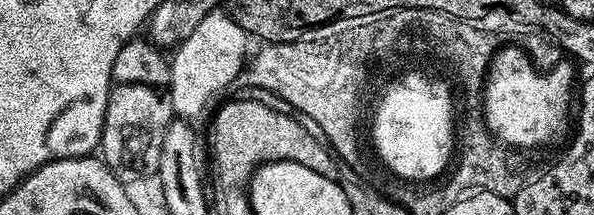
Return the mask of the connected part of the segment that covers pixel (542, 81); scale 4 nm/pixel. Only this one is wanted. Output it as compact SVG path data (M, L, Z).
M506 44L497 49L484 78L486 130L505 145L529 149L549 141L565 125L569 113L569 88L573 85L573 69L562 59L553 69L541 72L532 64L521 47Z

